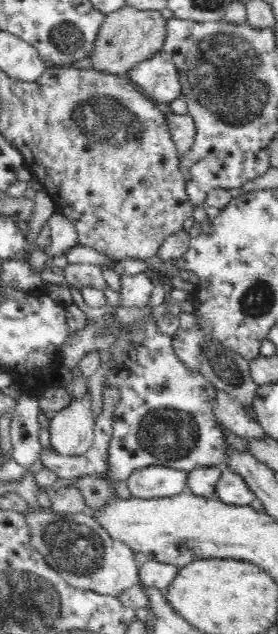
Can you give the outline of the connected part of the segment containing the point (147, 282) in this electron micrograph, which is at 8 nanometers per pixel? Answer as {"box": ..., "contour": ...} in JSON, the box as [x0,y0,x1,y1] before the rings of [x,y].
{"box":[118,272,153,307],"contour":[[[144,272],[121,276],[118,307],[146,307],[150,303],[153,283]]]}

